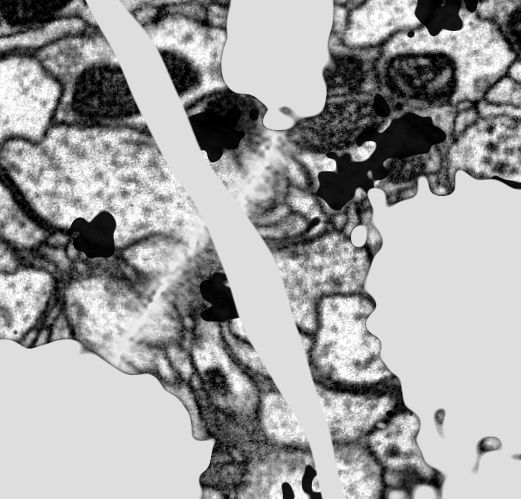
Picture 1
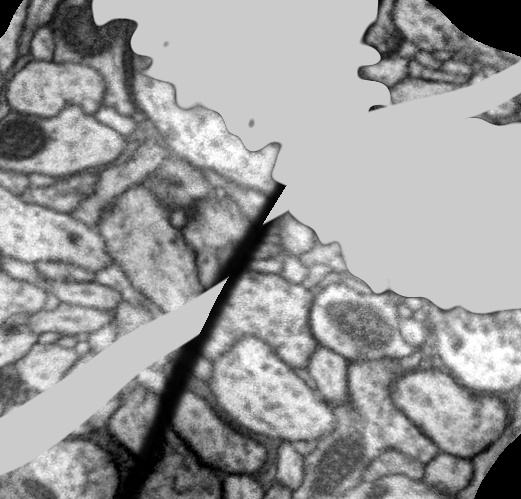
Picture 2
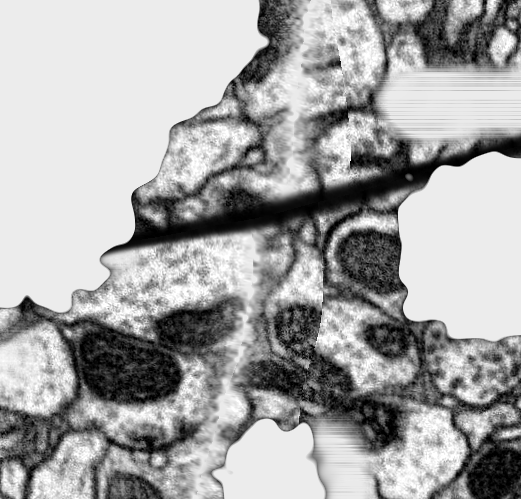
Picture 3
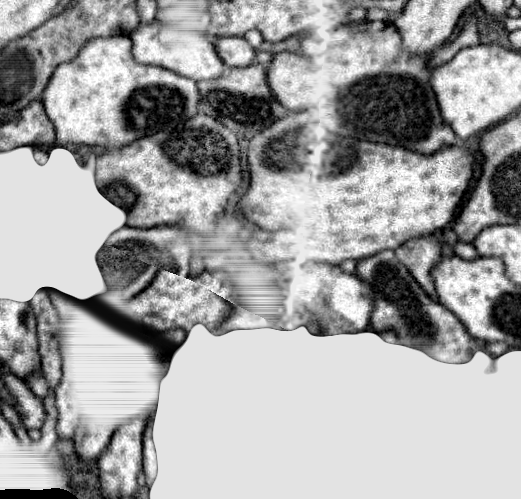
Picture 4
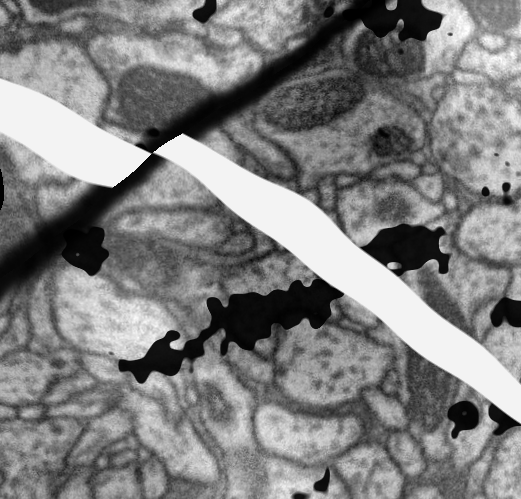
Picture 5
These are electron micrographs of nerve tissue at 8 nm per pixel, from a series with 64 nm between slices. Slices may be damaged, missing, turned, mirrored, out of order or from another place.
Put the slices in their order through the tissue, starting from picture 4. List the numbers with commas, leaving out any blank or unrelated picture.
4, 3, 2, 5, 1

